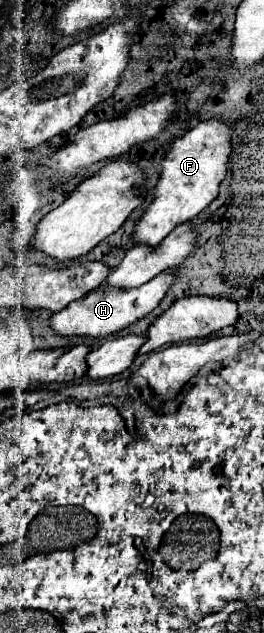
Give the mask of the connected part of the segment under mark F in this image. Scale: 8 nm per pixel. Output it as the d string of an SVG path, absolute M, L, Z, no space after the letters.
M213 117L201 121L181 139L161 161L161 179L157 183L155 199L145 209L135 225L135 241L159 245L175 225L195 219L219 193L219 185L227 175L227 161L231 157L231 125L225 119Z

